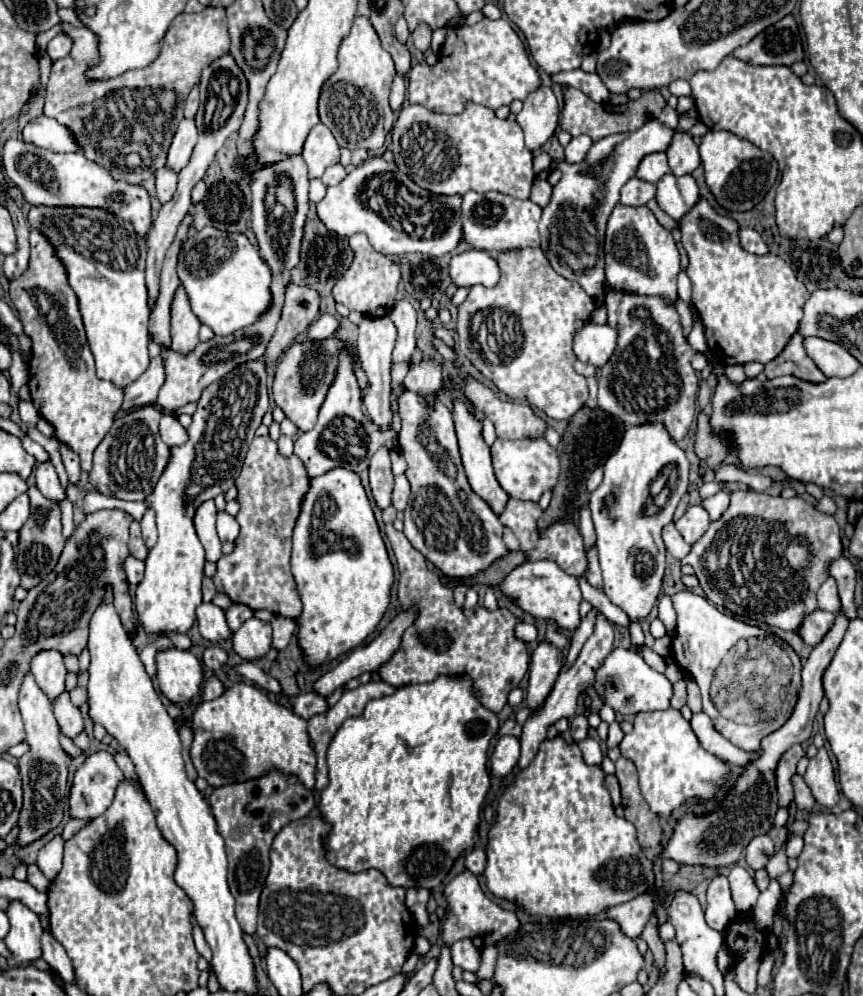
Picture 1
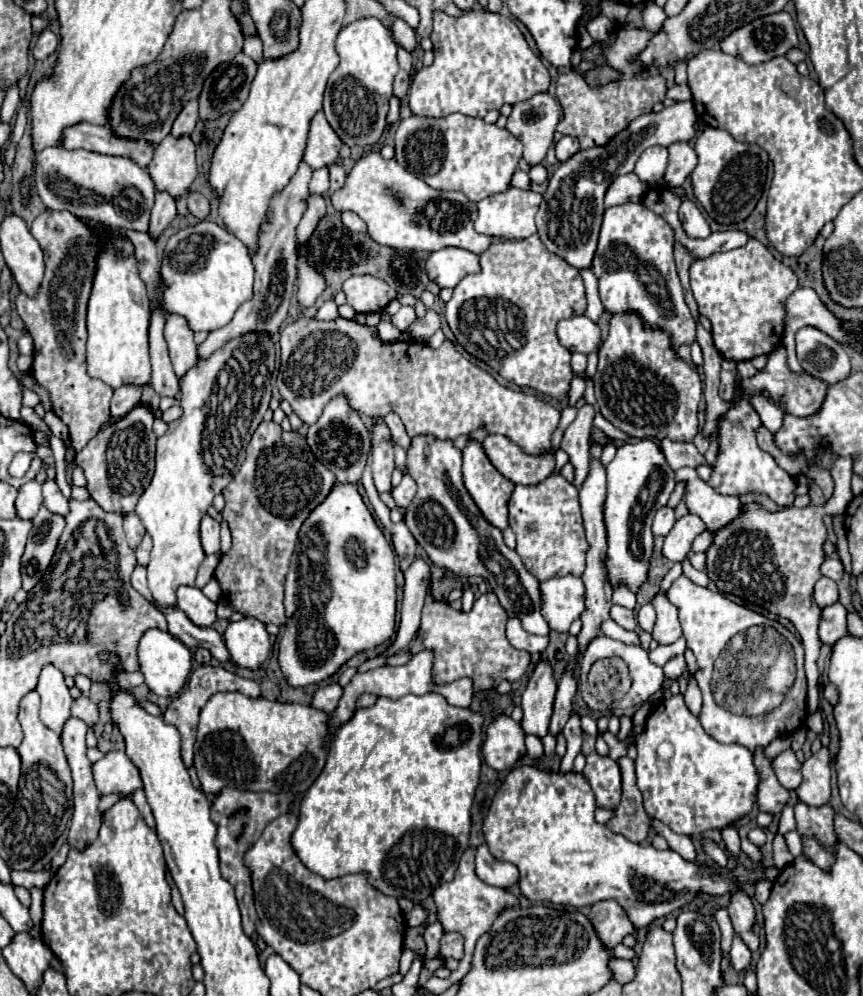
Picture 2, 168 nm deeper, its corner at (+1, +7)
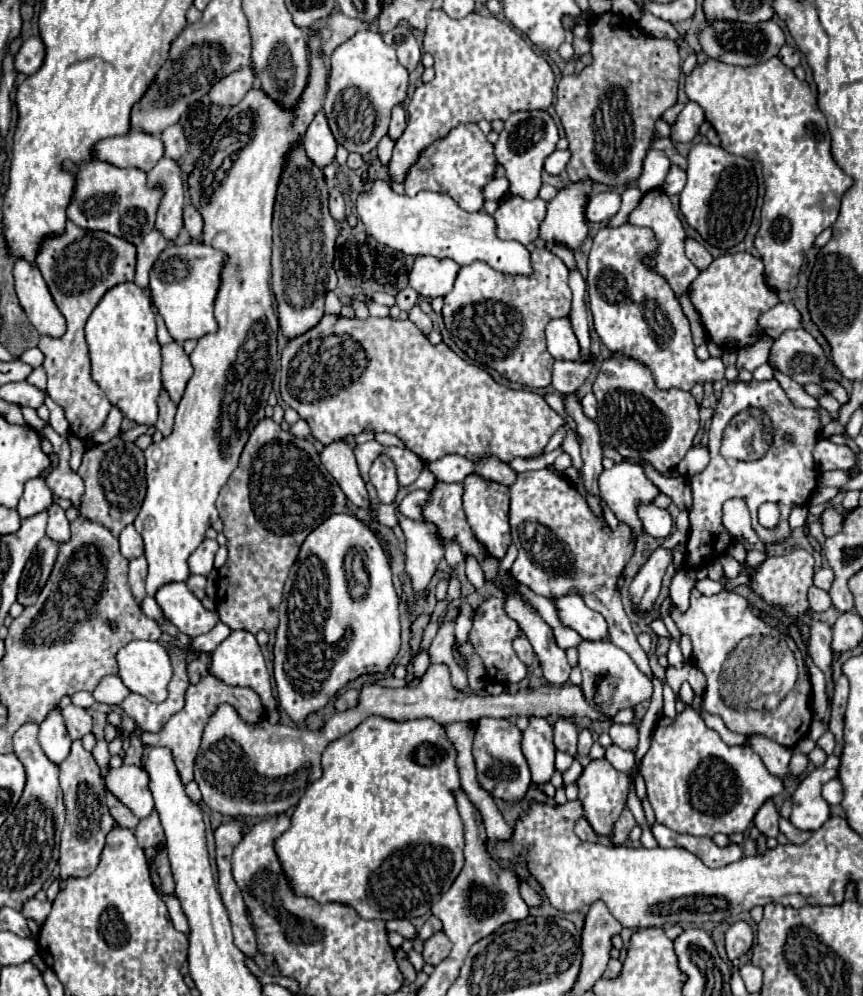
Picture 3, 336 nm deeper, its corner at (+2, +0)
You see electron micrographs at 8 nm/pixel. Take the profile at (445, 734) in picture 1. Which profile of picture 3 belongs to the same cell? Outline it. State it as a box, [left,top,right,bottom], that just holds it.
[276,715,464,919]

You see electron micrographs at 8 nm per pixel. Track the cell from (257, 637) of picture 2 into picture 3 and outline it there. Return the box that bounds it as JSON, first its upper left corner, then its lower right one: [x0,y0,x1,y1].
[210,631,276,711]

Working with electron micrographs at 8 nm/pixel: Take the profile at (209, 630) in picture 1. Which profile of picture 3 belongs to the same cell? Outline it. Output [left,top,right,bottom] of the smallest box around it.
[156,583,220,637]

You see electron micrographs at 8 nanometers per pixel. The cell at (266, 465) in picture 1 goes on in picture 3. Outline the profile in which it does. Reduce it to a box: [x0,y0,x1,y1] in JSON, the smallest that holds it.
[216,419,346,635]

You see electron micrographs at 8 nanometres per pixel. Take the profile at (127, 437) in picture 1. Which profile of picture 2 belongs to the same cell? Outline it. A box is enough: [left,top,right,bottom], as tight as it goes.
[75,404,157,514]

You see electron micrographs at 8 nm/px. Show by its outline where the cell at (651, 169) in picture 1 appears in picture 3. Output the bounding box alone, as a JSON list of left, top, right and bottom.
[638,149,670,193]

